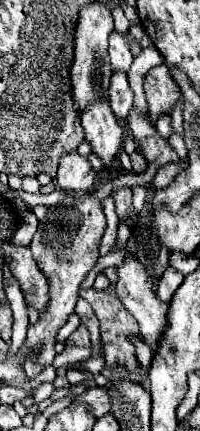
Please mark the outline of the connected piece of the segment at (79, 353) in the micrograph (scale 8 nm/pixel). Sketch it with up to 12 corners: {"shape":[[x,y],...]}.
{"shape":[[70,347],[57,354],[53,366],[85,362],[90,348]]}

